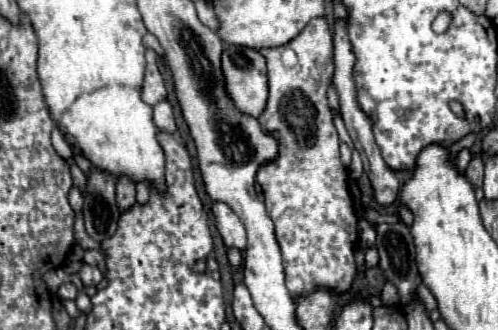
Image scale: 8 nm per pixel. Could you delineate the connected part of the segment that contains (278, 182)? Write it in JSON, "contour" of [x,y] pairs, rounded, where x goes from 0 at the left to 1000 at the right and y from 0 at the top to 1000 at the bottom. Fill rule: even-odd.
{"contour":[[[627,58],[594,118],[566,142],[526,148],[526,167],[538,191],[542,294],[534,336],[518,367],[526,391],[558,427],[558,470],[546,494],[522,506],[518,555],[530,585],[534,639],[554,688],[554,730],[566,761],[574,870],[594,900],[618,900],[639,876],[691,894],[707,876],[715,839],[711,748],[719,736],[719,658],[707,627],[707,597],[699,579],[699,512],[683,488],[679,403],[667,373],[667,336],[655,300],[655,264],[671,227],[671,142],[655,58]],[[578,148],[594,161],[594,191],[582,203],[566,185],[566,161]]]}

